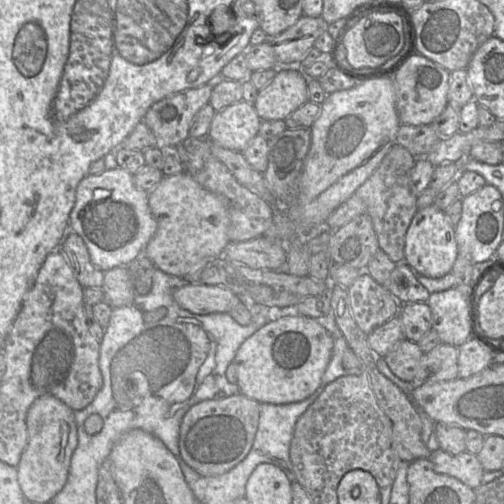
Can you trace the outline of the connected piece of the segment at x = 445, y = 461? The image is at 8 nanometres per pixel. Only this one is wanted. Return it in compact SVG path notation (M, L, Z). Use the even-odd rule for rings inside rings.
M442 449L431 452L429 460L438 474L444 474L460 480L472 489L478 488L485 473L477 455L464 451L451 455Z

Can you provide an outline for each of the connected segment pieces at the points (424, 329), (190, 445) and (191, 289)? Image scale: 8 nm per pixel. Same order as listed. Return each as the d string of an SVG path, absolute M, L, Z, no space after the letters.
M425 302L401 304L399 312L404 338L416 342L432 329L432 314Z
M241 393L195 404L186 412L180 425L182 459L202 476L215 477L228 472L251 450L258 429L259 412L260 403Z
M183 284L173 291L178 305L193 314L228 313L241 298L228 288L205 284Z

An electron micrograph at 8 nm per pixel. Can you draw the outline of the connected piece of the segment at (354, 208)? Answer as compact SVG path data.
M395 143L373 174L329 215L326 223L330 230L346 225L361 214L367 214L371 217L380 249L396 264L405 262L405 235L418 210L418 196L411 189L411 171L415 163L416 157L402 145Z

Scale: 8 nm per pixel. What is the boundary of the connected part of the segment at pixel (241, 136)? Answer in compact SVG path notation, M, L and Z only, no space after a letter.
M242 100L215 113L207 137L216 145L242 152L258 134L261 122L254 104Z

